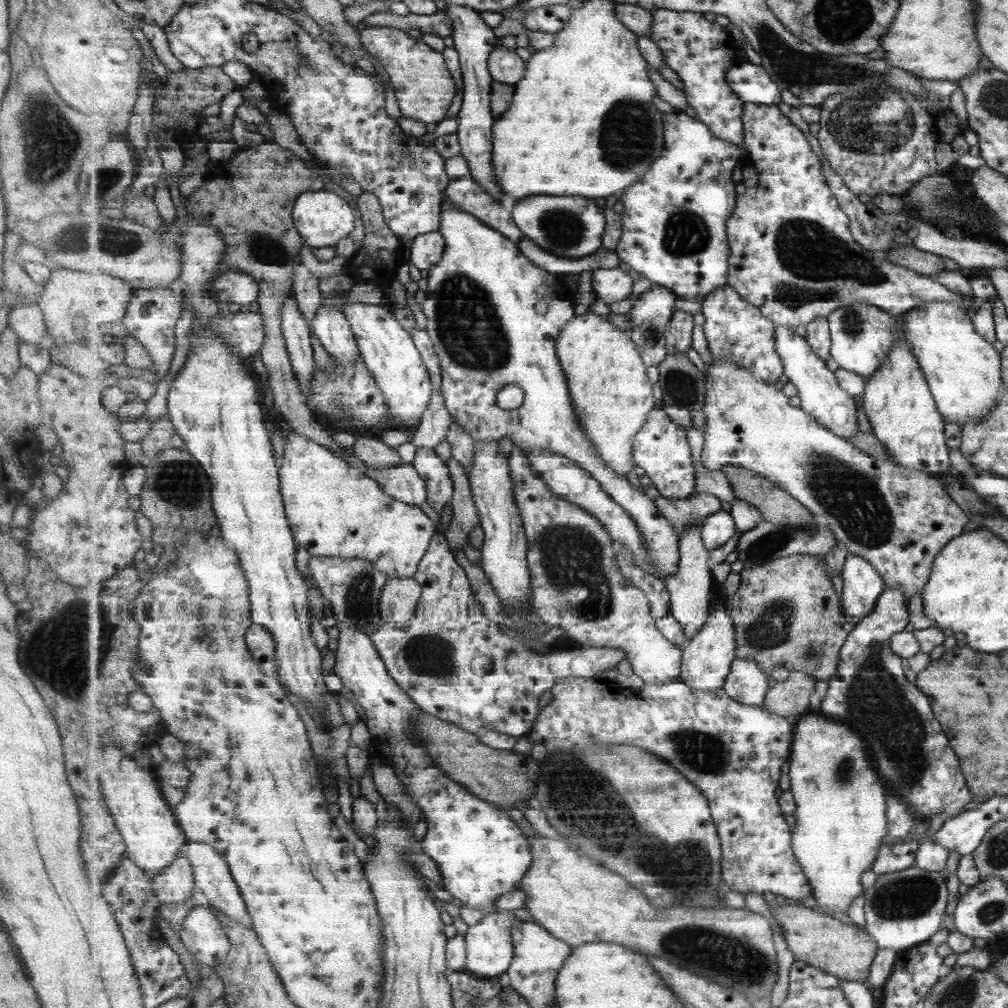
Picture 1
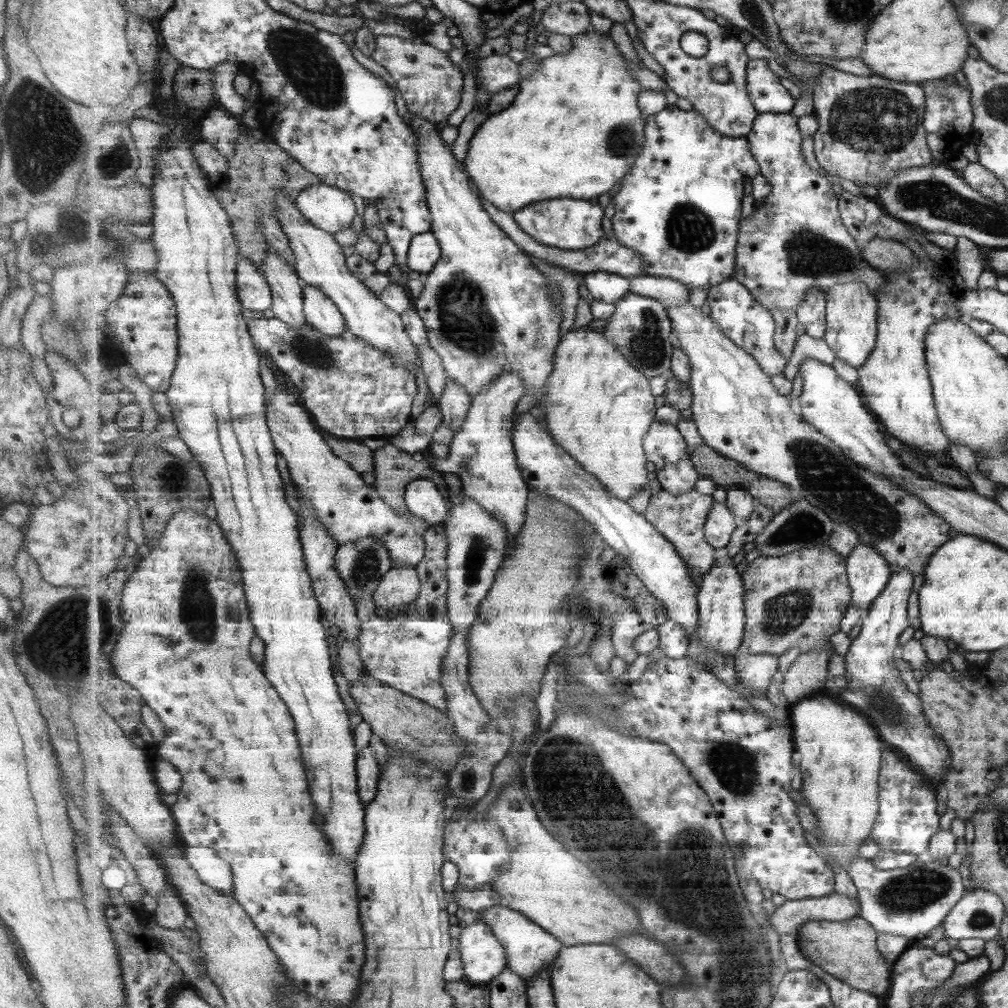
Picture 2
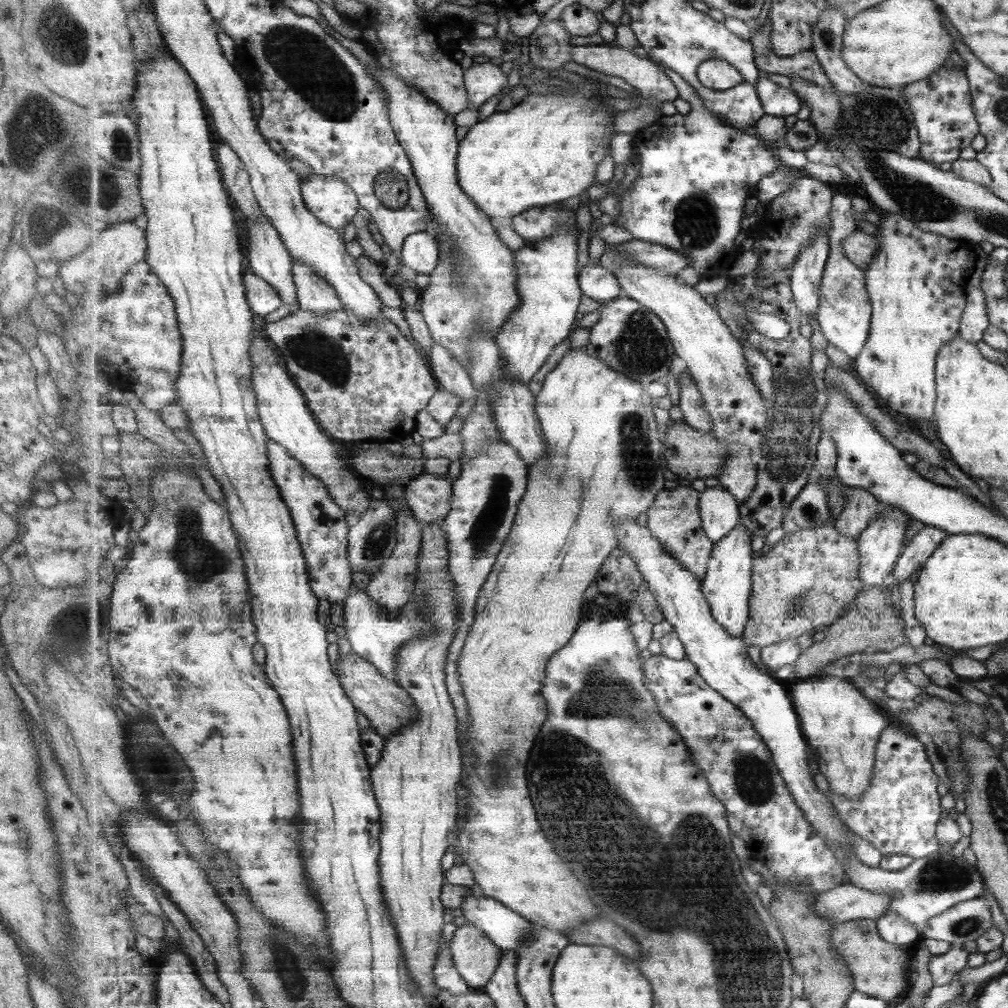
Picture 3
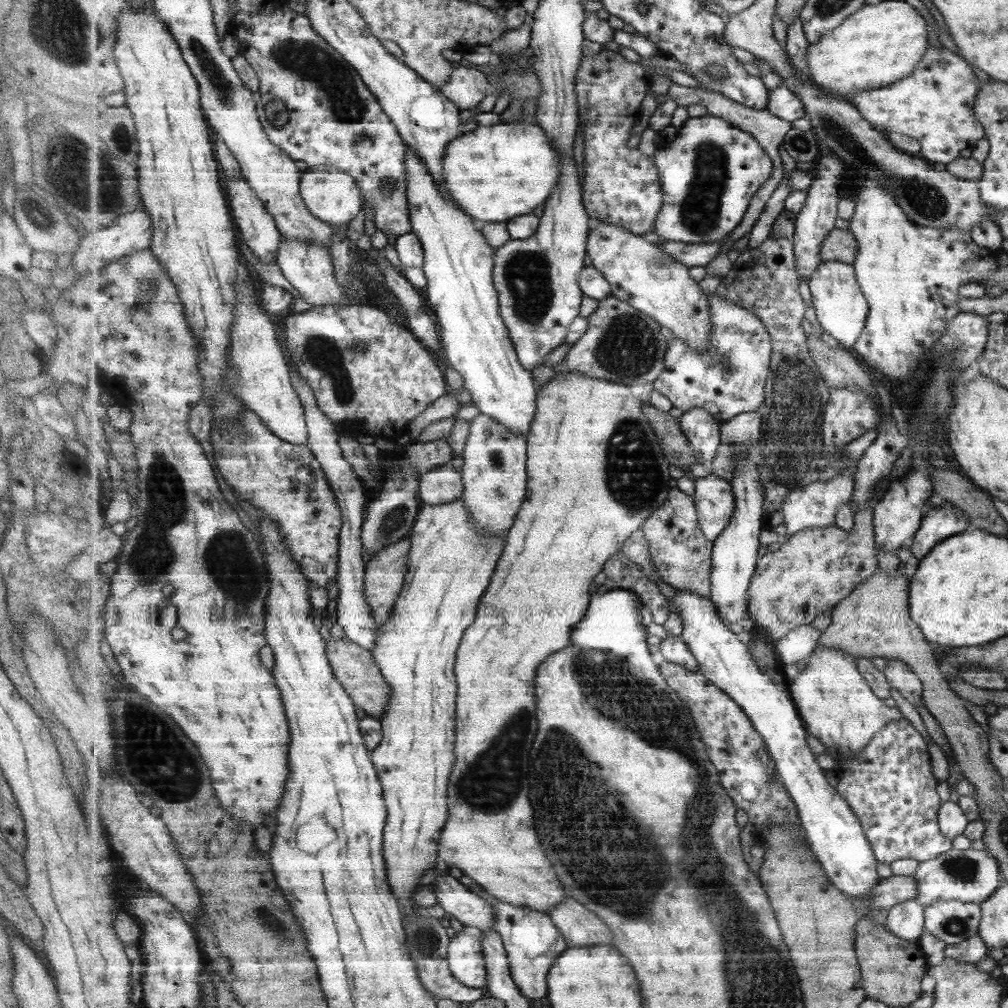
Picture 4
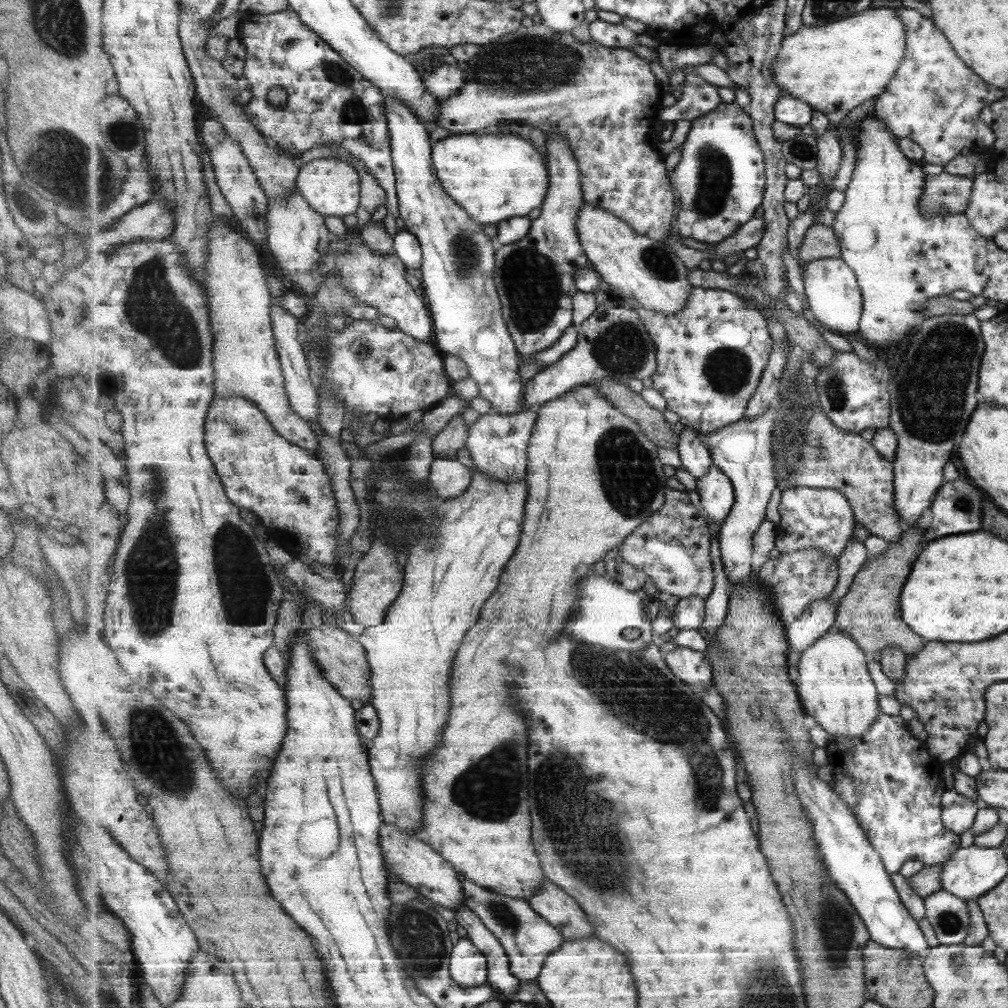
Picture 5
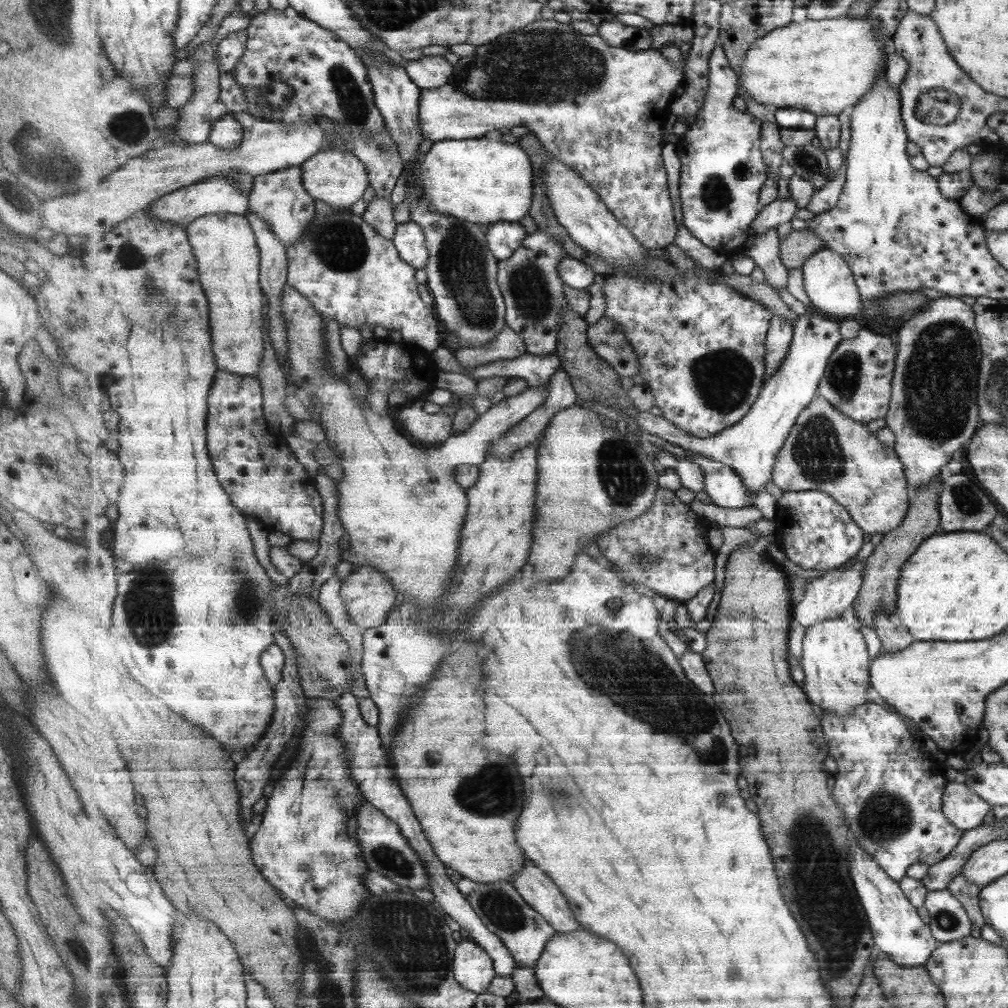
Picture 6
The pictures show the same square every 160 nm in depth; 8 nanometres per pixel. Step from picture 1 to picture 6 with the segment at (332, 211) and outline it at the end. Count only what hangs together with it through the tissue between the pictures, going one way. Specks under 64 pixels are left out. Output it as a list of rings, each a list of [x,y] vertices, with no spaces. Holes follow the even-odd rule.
[[[324,149],[313,155],[311,159],[302,164],[304,172],[304,187],[317,201],[330,204],[335,211],[349,211],[355,206],[365,190],[369,188],[370,178],[368,169],[361,159],[353,152],[335,151]]]

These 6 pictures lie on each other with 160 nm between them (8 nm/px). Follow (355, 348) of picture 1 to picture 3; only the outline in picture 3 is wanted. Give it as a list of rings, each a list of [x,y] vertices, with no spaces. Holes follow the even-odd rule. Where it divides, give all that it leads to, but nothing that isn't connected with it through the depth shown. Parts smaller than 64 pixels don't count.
[[[293,259],[293,278],[298,288],[300,309],[313,313],[333,313],[343,309],[344,302],[325,279],[319,277],[309,265]]]

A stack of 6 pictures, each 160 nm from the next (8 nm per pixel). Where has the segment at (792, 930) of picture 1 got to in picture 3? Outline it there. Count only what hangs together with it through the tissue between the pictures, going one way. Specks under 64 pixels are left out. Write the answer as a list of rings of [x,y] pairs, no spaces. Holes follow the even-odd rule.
[[[863,919],[837,923],[832,928],[832,943],[835,944],[836,951],[844,958],[844,962],[848,964],[859,992],[887,1002],[905,992],[907,966],[911,958],[903,950],[899,950],[897,944],[891,944],[884,939],[878,931],[876,920]],[[861,926],[868,928],[867,933],[861,933]]]

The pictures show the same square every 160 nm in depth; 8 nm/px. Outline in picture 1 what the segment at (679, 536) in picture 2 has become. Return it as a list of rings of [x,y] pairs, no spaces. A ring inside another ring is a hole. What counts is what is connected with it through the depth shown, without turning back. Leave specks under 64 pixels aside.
[[[709,493],[691,495],[687,499],[659,496],[655,501],[661,514],[672,521],[679,534],[688,527],[689,523],[699,523],[702,526],[709,516],[722,512],[724,505],[718,496]]]

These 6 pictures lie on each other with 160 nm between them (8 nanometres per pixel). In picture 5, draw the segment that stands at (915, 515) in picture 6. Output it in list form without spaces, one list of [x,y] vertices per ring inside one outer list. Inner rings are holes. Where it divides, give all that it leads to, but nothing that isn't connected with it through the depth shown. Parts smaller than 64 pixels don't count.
[[[917,526],[904,528],[902,537],[893,542],[885,554],[871,557],[863,565],[847,596],[838,606],[833,630],[848,632],[869,655],[896,646],[906,656],[912,656],[924,645],[921,637],[904,623],[900,615],[900,592],[922,547],[924,530],[913,535],[915,528]]]

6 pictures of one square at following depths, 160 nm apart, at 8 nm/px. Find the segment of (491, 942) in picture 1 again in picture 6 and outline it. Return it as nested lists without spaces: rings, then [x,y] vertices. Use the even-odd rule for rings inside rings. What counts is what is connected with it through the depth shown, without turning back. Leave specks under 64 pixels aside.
[[[462,940],[458,944],[454,972],[457,982],[479,995],[488,992],[497,977],[492,956],[473,940]]]

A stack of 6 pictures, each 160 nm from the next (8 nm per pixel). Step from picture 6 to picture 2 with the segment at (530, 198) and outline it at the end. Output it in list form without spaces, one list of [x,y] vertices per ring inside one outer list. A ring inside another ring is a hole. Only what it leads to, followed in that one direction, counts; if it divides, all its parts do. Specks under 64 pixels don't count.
[[[591,28],[587,34],[581,34],[573,38],[572,49],[567,53],[547,57],[543,59],[541,64],[520,84],[521,90],[516,96],[515,102],[506,108],[503,112],[491,115],[486,120],[477,134],[473,137],[470,144],[470,151],[466,160],[468,166],[468,175],[472,181],[472,189],[490,200],[495,206],[501,210],[514,213],[522,208],[528,207],[530,204],[539,203],[541,201],[551,199],[572,199],[591,200],[607,194],[609,190],[613,190],[617,184],[621,184],[630,168],[635,164],[637,157],[642,153],[642,148],[646,143],[646,128],[648,117],[643,114],[639,106],[639,95],[645,90],[644,86],[637,80],[634,75],[628,59],[623,56],[619,50],[618,44],[611,38],[608,33],[597,32]]]

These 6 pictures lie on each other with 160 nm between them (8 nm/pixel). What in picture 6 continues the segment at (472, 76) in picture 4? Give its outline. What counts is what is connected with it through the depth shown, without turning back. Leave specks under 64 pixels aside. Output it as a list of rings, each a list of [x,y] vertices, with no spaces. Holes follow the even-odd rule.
[[[422,56],[409,61],[405,70],[419,88],[431,90],[445,86],[455,72],[455,66],[443,56]]]

